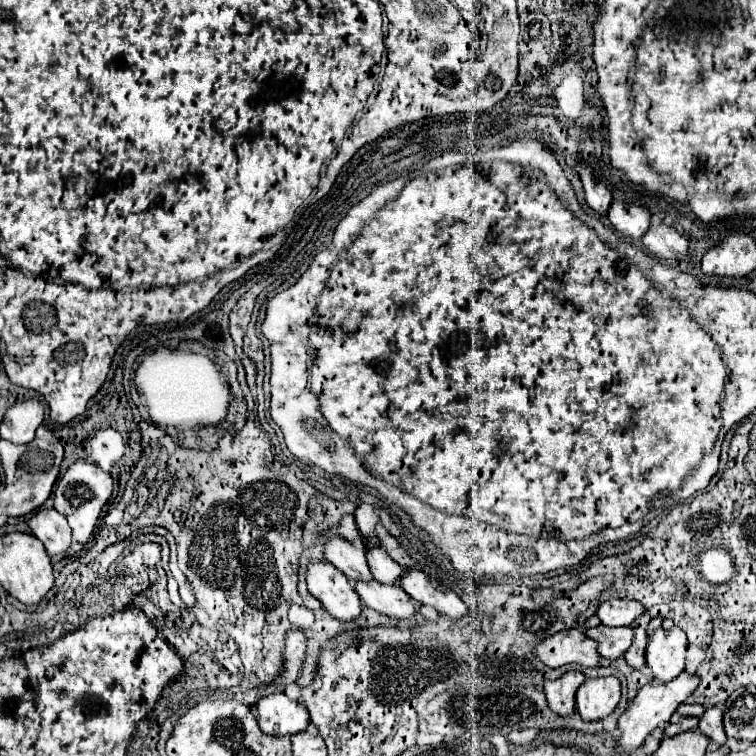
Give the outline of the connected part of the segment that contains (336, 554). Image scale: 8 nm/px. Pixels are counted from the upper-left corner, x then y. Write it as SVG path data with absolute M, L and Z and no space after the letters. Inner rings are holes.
M332 536L324 542L324 558L332 562L338 570L342 570L352 580L370 580L372 574L366 564L364 550L356 548L352 542Z

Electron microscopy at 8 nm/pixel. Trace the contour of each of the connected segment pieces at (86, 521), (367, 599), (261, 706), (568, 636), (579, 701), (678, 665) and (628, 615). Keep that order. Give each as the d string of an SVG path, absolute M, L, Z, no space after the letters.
M74 462L66 474L54 484L54 510L58 510L60 514L66 516L70 528L72 528L72 538L80 544L86 544L94 532L94 526L98 522L100 510L102 506L108 502L108 498L112 496L114 490L114 482L112 476L108 472L104 472L102 468L98 468L92 462Z
M372 578L370 582L356 582L356 592L366 606L382 614L388 614L392 618L410 620L416 612L412 606L412 600L398 584L384 586Z
M268 694L254 704L258 726L266 734L298 734L308 726L308 710L286 694Z
M576 628L556 632L546 636L542 642L536 642L534 656L548 668L558 668L564 664L580 664L586 668L600 666L596 642L590 642L582 630Z
M616 676L588 678L576 692L576 710L582 720L604 720L620 700L620 680Z
M658 628L648 636L646 666L650 666L656 682L670 682L684 670L688 640L680 628Z
M612 598L598 606L598 618L606 626L630 626L636 618L640 618L644 606L636 600L626 598Z

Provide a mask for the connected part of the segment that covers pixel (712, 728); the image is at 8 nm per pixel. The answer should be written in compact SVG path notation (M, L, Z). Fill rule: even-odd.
M712 706L704 712L704 716L700 718L700 732L720 746L726 742L726 732L722 726L722 708Z

